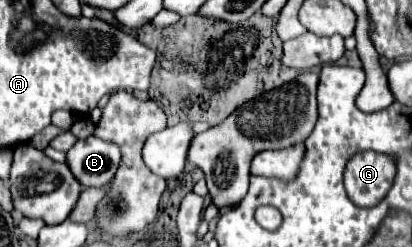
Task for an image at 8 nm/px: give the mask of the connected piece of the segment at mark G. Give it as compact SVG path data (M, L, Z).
M357 152L357 156L351 156L345 168L345 190L355 206L373 208L387 196L393 178L395 178L395 156L383 156L381 152Z

